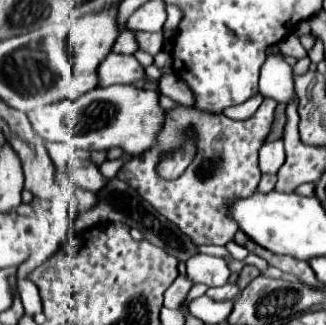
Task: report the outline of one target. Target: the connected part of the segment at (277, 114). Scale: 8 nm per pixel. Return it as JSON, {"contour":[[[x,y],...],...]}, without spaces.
{"contour":[[[276,105],[276,111],[274,111],[274,123],[272,123],[272,129],[270,129],[270,135],[266,141],[274,141],[278,137],[282,137],[284,133],[284,125],[286,125],[286,115],[284,115],[284,105]]]}

